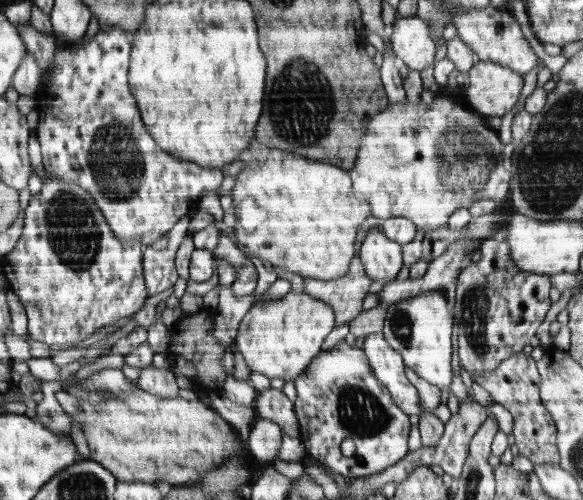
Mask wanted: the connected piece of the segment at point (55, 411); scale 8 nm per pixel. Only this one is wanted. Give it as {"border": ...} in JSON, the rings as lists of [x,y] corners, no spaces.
{"border":[[[73,361],[73,363],[68,363],[60,368],[57,379],[42,382],[41,391],[44,398],[37,403],[35,419],[39,420],[46,428],[50,428],[51,431],[57,432],[57,434],[61,432],[61,434],[72,435],[72,424],[69,421],[69,416],[57,401],[56,393],[62,390],[62,383],[73,376],[73,373],[77,373],[79,369],[81,369],[79,362]]]}

